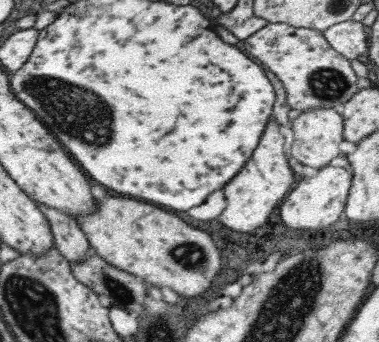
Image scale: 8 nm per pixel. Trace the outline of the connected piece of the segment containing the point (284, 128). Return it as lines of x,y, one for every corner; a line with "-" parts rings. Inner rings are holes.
262,67
265,77
269,79
275,91
275,101
273,108
271,108
271,118
273,118
279,125
279,133
283,135
283,152
288,152
293,140
293,131
291,131
291,122
301,111
299,109
290,109
286,103
286,93
279,83
279,79
271,73
267,68

